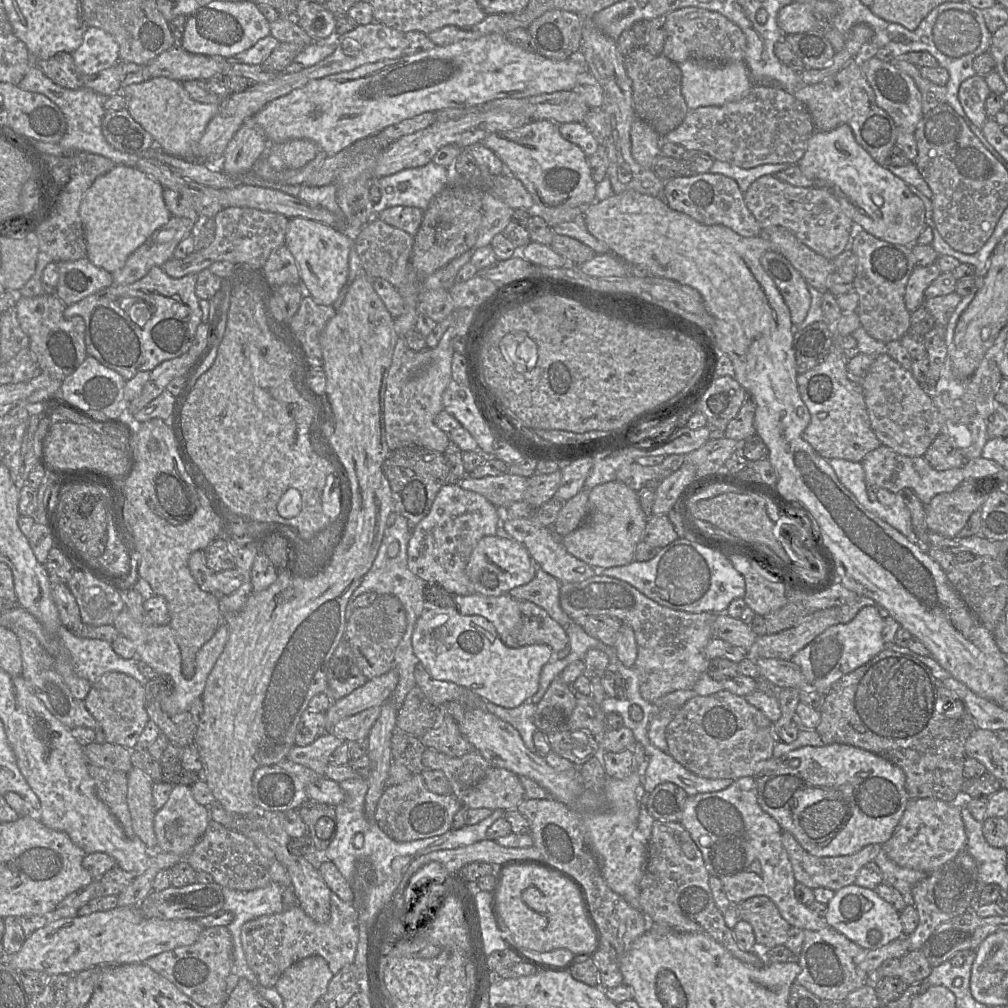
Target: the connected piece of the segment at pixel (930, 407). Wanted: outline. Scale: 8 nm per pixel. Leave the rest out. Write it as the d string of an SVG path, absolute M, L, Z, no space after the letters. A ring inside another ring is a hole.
M882 353L874 357L859 383L871 428L881 444L900 455L923 456L941 432L941 418L931 395L924 391L911 371Z

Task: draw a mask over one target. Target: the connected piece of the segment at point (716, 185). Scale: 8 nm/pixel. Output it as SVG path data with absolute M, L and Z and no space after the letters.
M710 172L694 176L675 176L664 184L667 205L705 225L723 225L742 237L758 236L762 229L744 201L744 194L732 178Z

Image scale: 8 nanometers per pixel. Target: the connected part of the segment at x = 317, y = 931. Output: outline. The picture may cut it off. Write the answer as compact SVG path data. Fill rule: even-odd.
M334 892L330 906L330 919L326 923L314 921L295 905L280 913L257 917L242 926L241 944L246 961L261 987L274 987L287 968L311 955L323 957L333 975L354 962L359 940L358 912L353 903L343 901Z

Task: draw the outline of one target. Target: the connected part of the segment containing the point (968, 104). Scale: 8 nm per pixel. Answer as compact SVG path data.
M977 74L960 84L959 101L966 115L978 128L981 128L988 119L985 111L985 101L990 92L985 77Z

